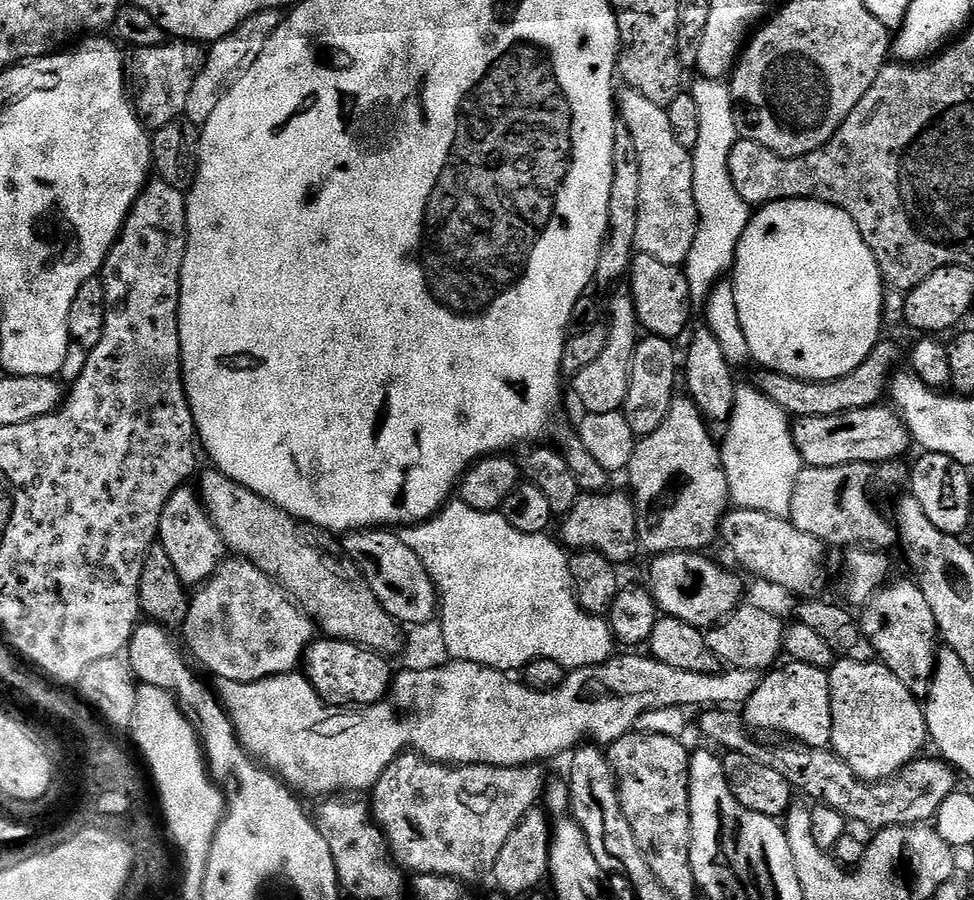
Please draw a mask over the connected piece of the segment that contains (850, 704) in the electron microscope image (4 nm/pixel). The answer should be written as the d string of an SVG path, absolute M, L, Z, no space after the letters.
M837 659L830 668L828 677L830 682L830 710L832 711L832 743L833 752L836 752L850 766L859 780L875 782L887 780L896 775L907 765L921 755L924 743L929 743L928 723L924 721L924 709L921 701L890 674L885 664L871 662L863 664L846 659Z

